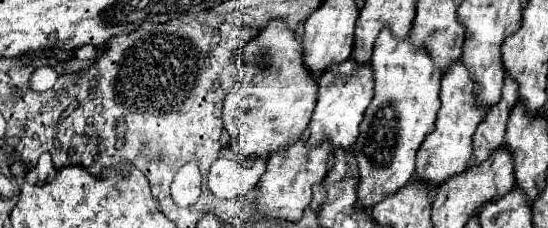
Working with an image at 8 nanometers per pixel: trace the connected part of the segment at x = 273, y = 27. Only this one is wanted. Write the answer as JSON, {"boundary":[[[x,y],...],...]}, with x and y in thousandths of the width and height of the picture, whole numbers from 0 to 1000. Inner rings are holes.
{"boundary":[[[520,79],[491,88],[491,105],[473,132],[469,167],[443,202],[443,237],[432,237],[429,272],[443,316],[422,404],[411,421],[407,465],[407,544],[422,588],[422,658],[436,702],[451,702],[454,684],[495,684],[509,649],[527,640],[560,570],[578,447],[578,342],[571,342],[571,325],[557,307],[549,167],[524,114]]]}

